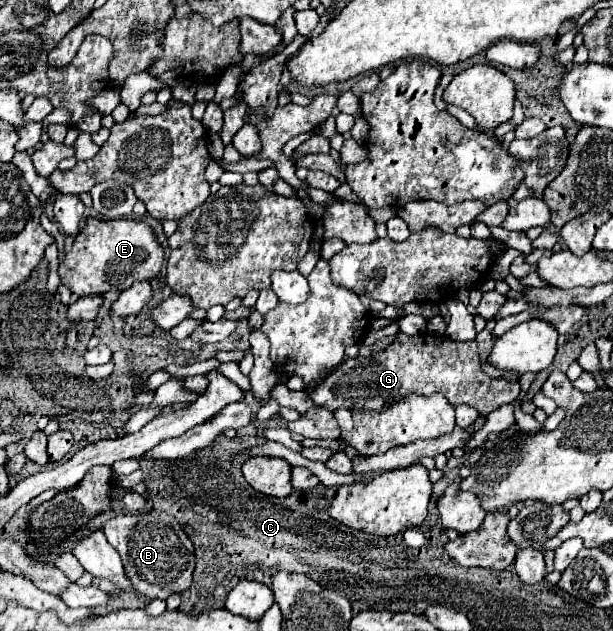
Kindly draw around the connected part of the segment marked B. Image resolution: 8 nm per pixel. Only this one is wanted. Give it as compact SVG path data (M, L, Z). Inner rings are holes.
M148 511L138 515L116 515L102 525L102 533L110 545L120 553L126 567L126 577L132 587L140 593L137 597L131 592L118 589L107 579L93 578L92 585L110 595L110 603L94 607L94 615L110 613L120 609L143 609L152 599L168 599L172 593L184 593L192 585L194 571L194 545L180 527L180 523L160 511Z

